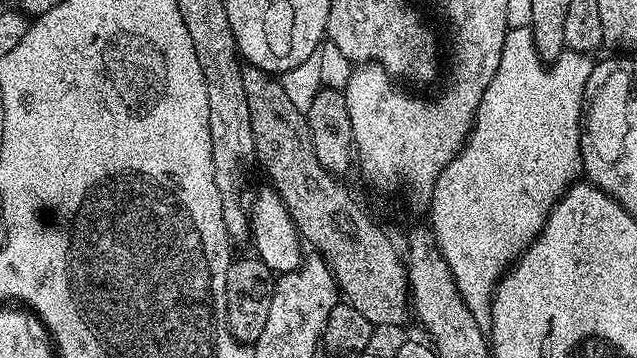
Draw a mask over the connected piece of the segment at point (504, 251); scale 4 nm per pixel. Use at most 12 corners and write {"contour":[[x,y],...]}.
{"contour":[[512,27],[429,228],[480,326],[583,171],[593,60]]}

